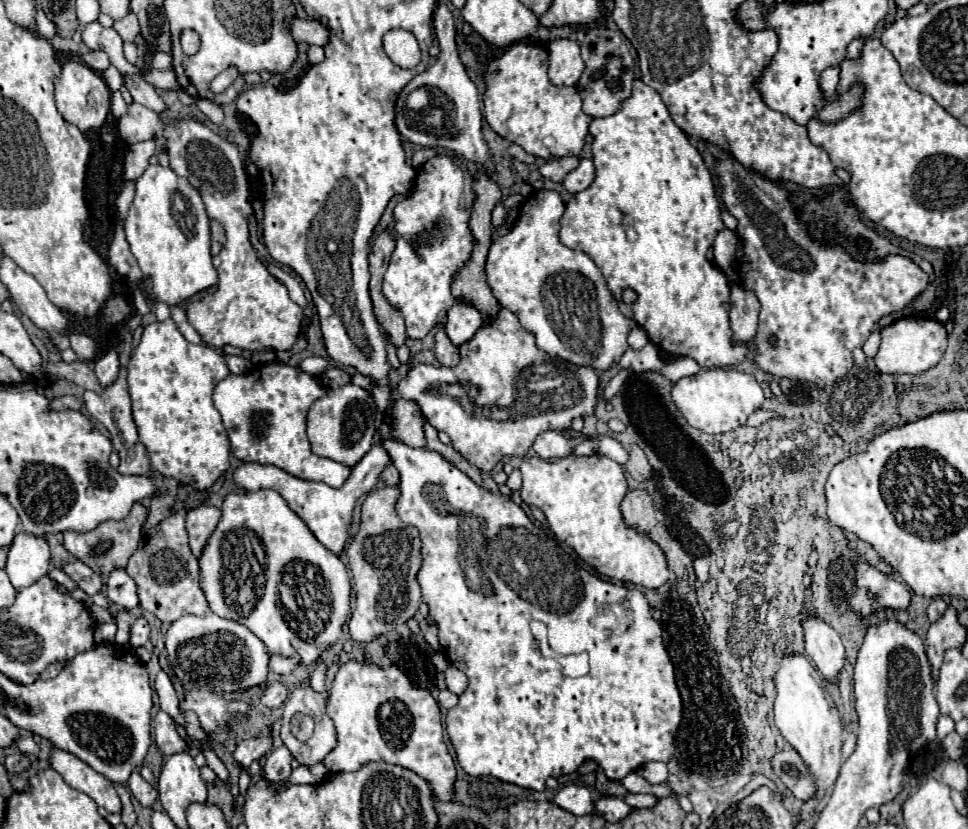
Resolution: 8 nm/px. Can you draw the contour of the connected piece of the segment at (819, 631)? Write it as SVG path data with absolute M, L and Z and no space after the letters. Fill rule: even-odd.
M806 614L802 618L806 654L830 682L838 682L838 672L844 666L844 646L838 632L820 616Z

